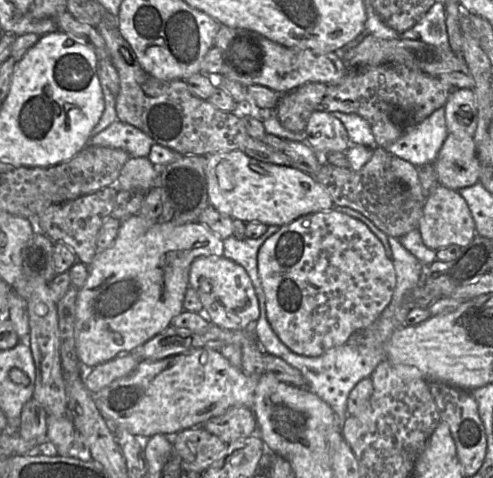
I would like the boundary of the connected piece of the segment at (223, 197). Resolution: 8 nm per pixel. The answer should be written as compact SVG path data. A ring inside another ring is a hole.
M234 150L234 151L230 151L226 153L216 153L216 154L211 154L211 155L198 155L198 156L207 157L207 162L206 162L206 167L205 167L205 178L206 178L206 184L207 184L207 194L208 194L209 205L212 206L215 210L217 210L219 213L224 214L233 220L237 219L237 220L243 221L245 224L247 222L258 222L258 223L263 223L267 226L276 225L276 226L281 227L283 225L287 225L291 223L292 221L299 218L300 216L333 210L333 208L335 207L335 204L329 192L326 190L326 188L322 184L317 182L309 174L299 170L298 168L295 168L292 165L283 166L283 165L276 165L272 163L262 162L257 159L249 157L248 155L246 155L245 153L239 150Z

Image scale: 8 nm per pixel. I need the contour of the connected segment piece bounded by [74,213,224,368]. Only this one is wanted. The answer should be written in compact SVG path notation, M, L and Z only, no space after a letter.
M138 213L122 220L113 244L96 254L88 266L86 282L78 289L74 335L80 364L94 368L122 354L131 354L172 326L173 319L184 311L183 301L193 260L197 257L221 257L223 252L223 240L198 222L174 225L150 221Z

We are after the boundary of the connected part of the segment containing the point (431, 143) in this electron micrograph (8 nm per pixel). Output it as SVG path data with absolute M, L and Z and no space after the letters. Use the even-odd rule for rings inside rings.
M440 107L421 122L408 124L403 134L386 149L416 167L433 164L447 134L445 108Z

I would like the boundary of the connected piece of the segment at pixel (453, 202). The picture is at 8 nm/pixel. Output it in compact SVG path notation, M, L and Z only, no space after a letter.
M440 183L428 193L423 203L418 230L423 243L435 251L450 245L465 247L476 234L475 222L465 199L458 191L449 189Z

